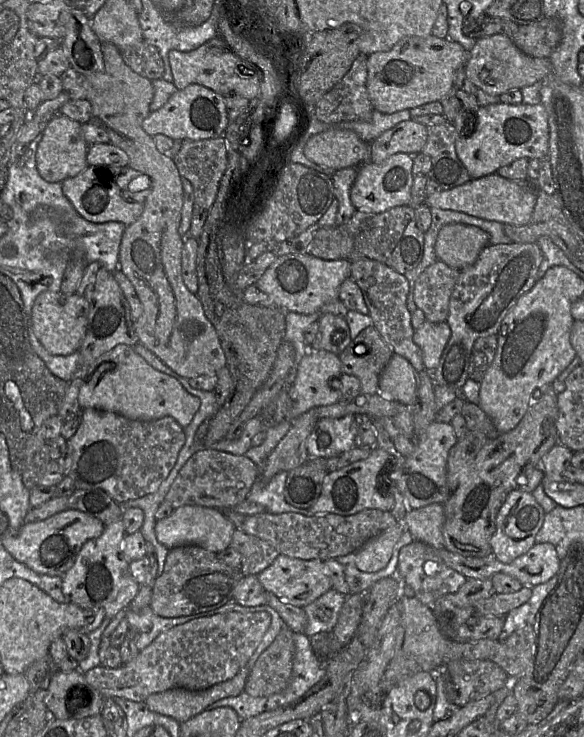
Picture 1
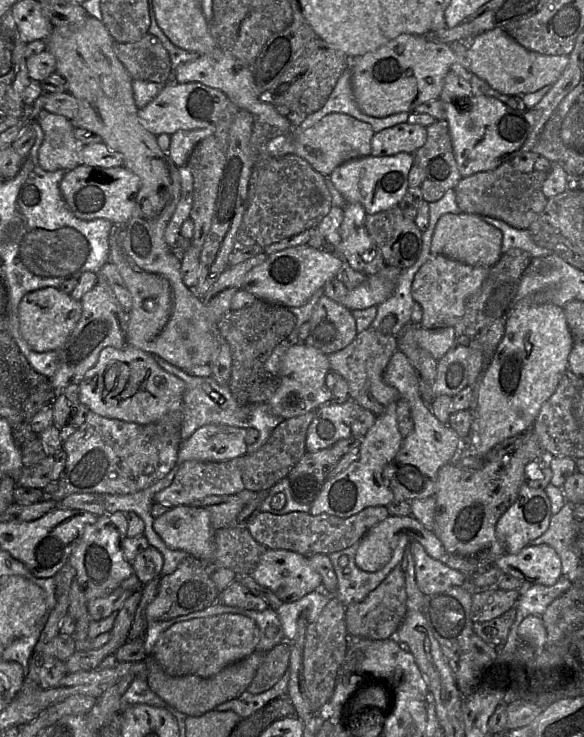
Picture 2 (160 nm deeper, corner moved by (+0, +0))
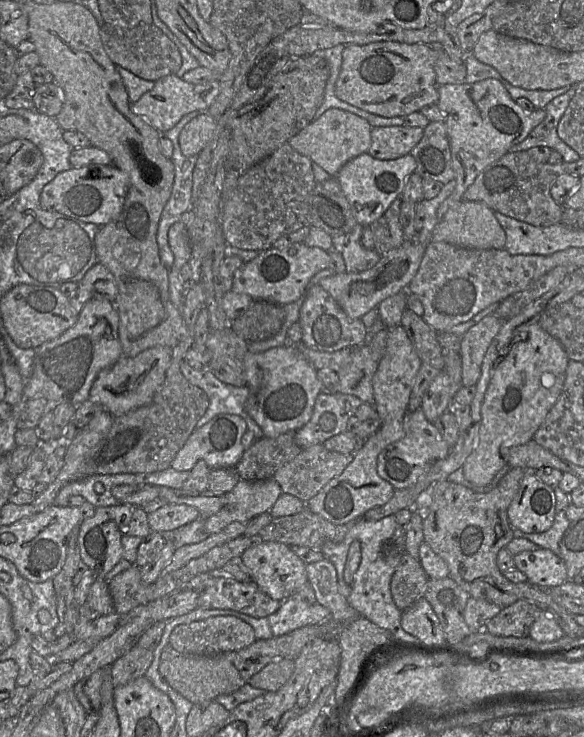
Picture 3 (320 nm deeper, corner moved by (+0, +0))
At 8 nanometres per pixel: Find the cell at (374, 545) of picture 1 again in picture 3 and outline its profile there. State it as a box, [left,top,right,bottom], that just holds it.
[513,549,568,588]

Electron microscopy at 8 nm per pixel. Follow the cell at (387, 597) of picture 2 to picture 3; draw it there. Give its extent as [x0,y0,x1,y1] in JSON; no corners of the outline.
[390,552,427,611]

